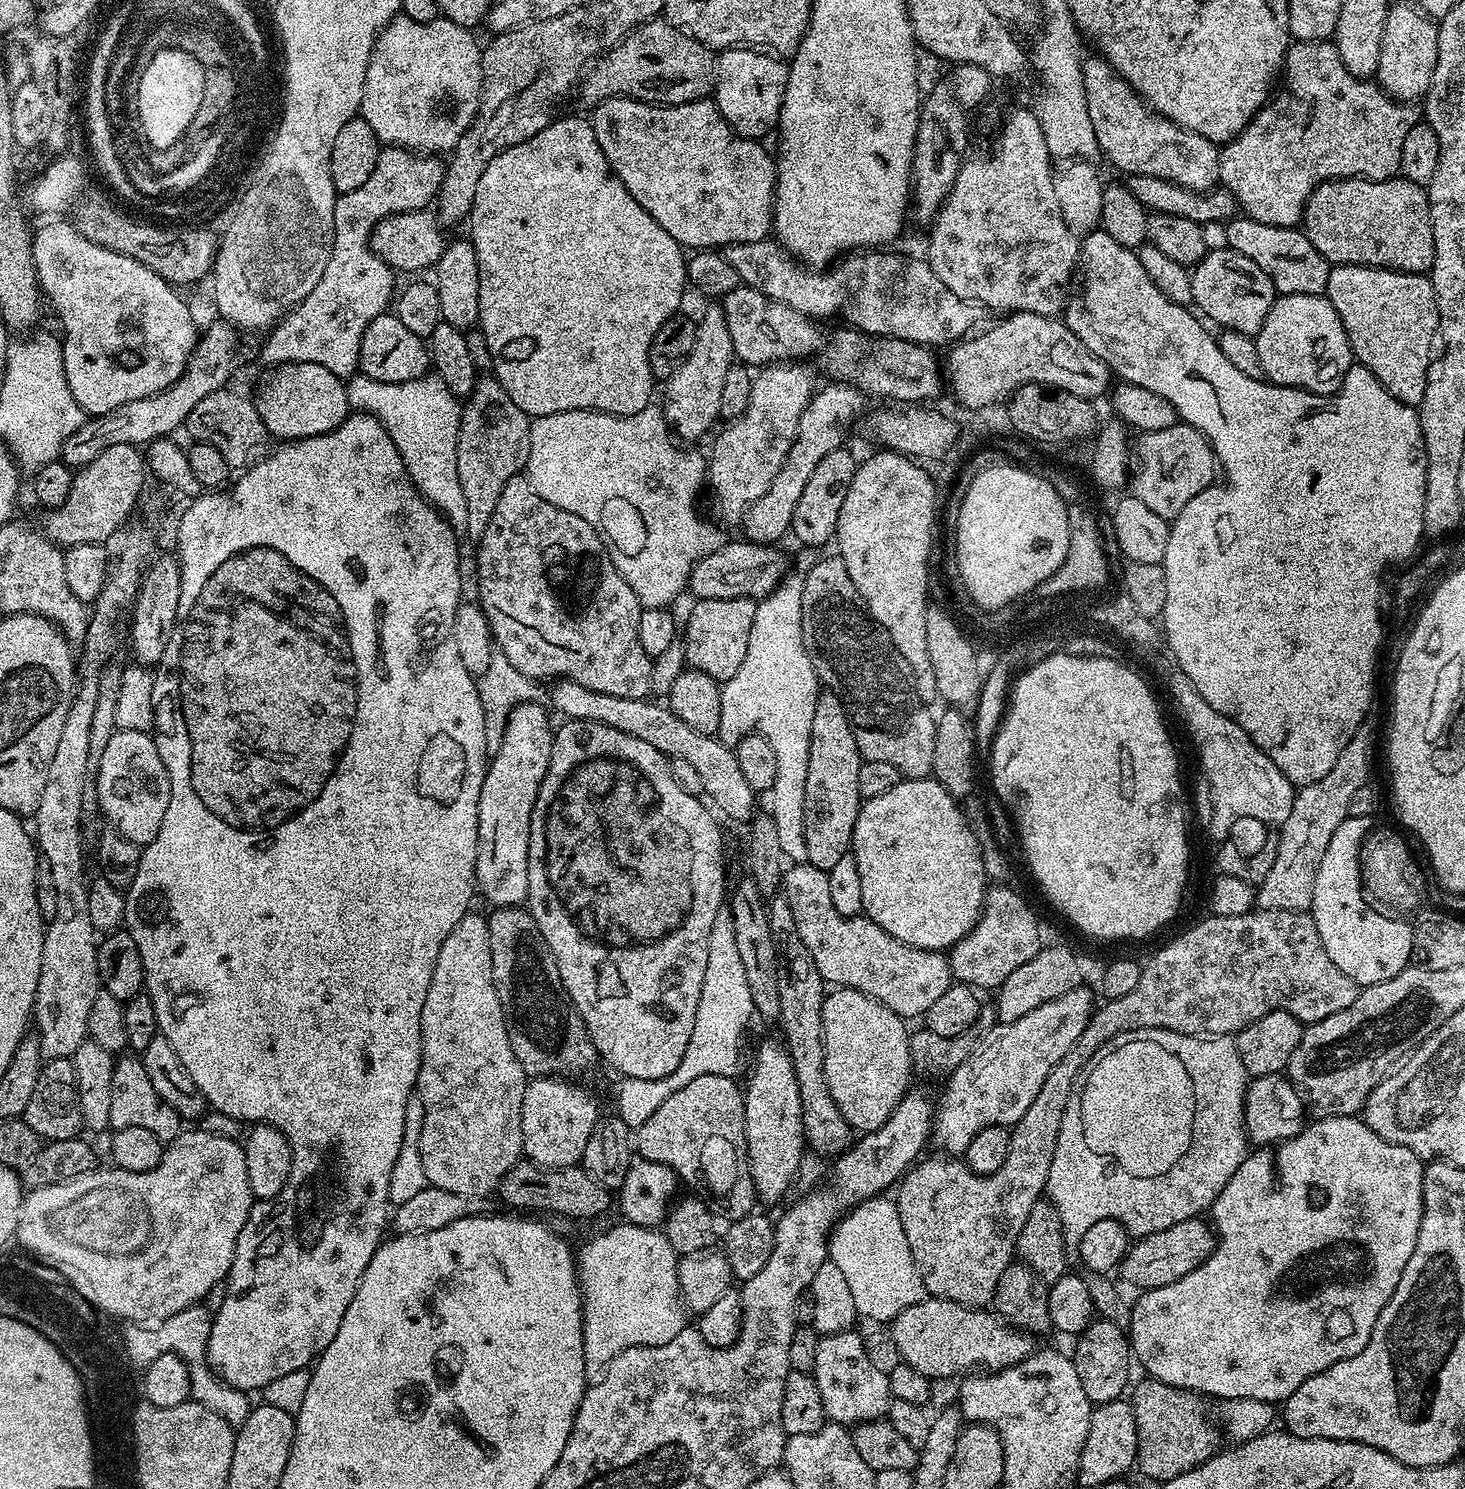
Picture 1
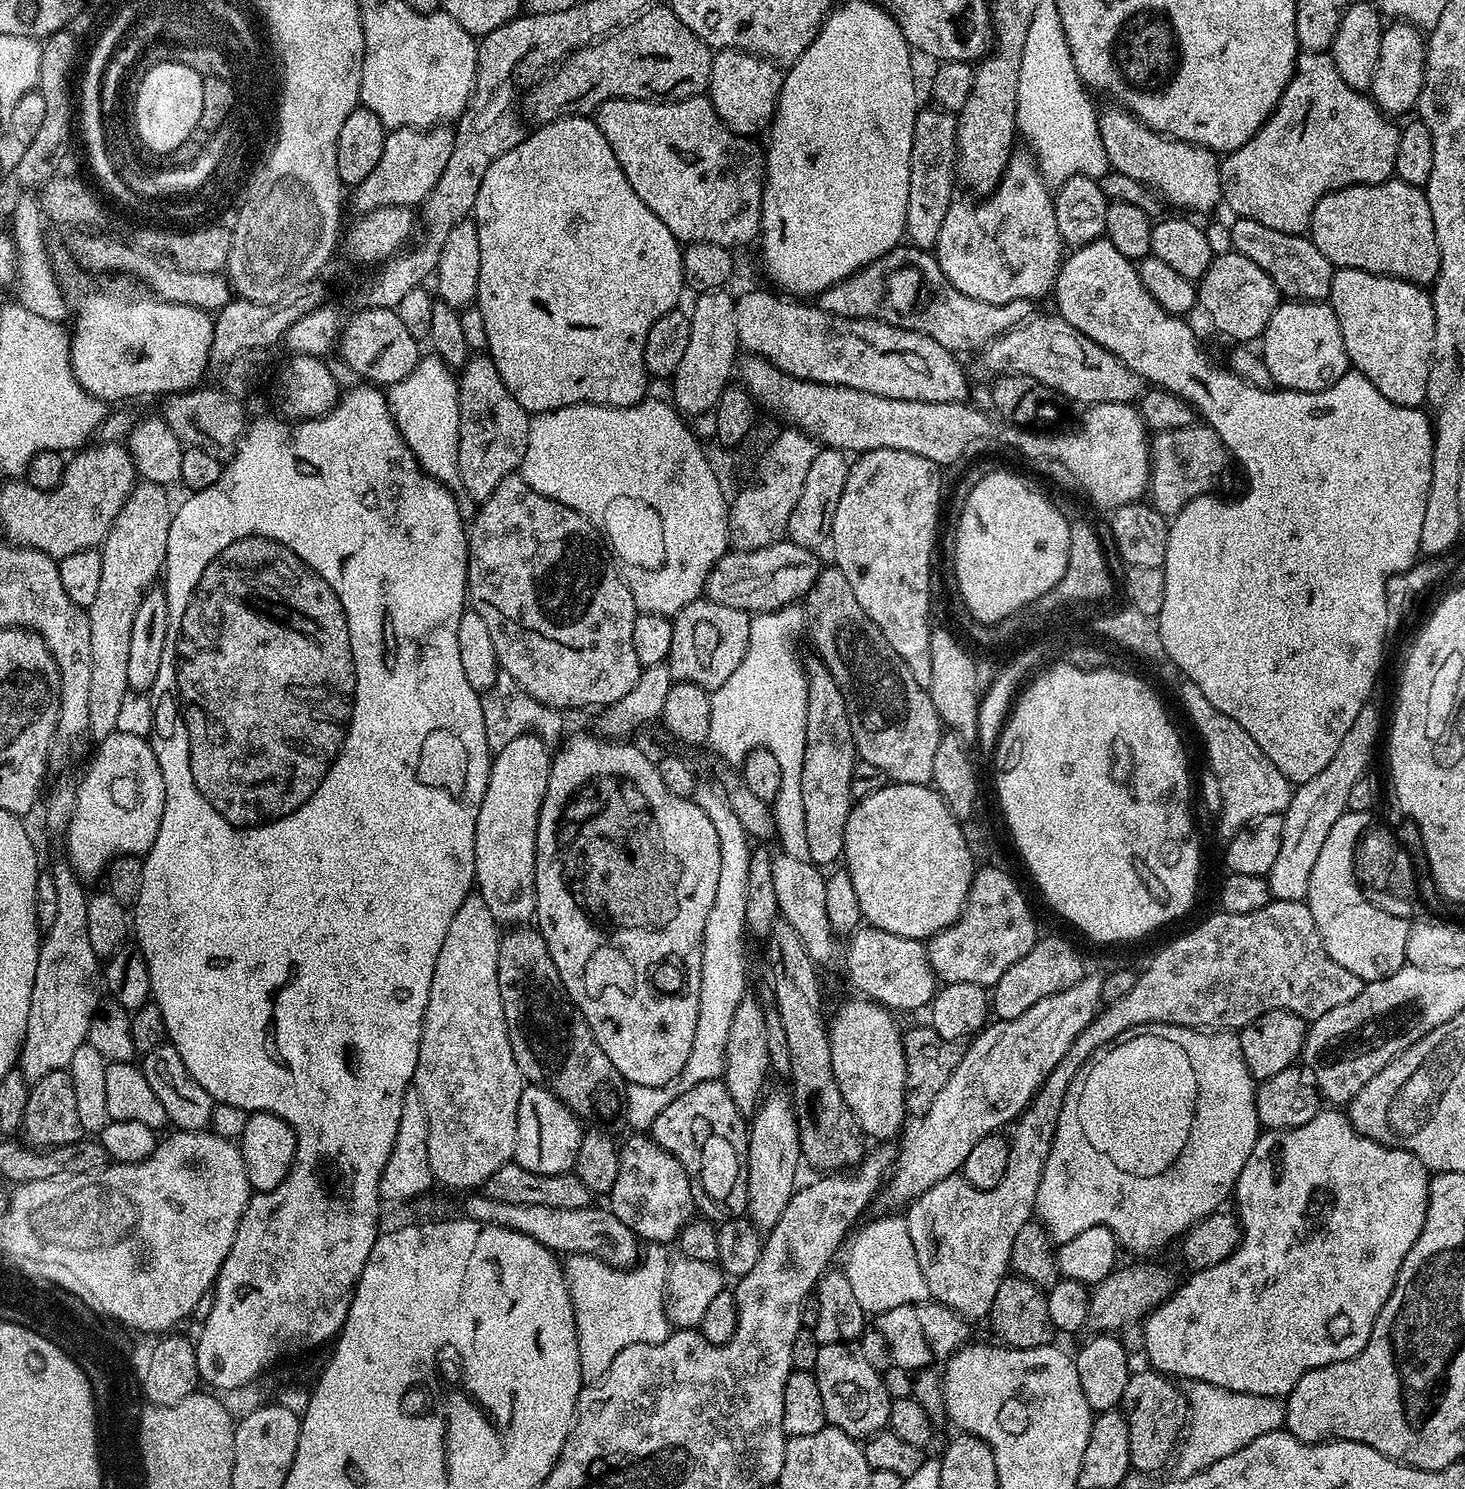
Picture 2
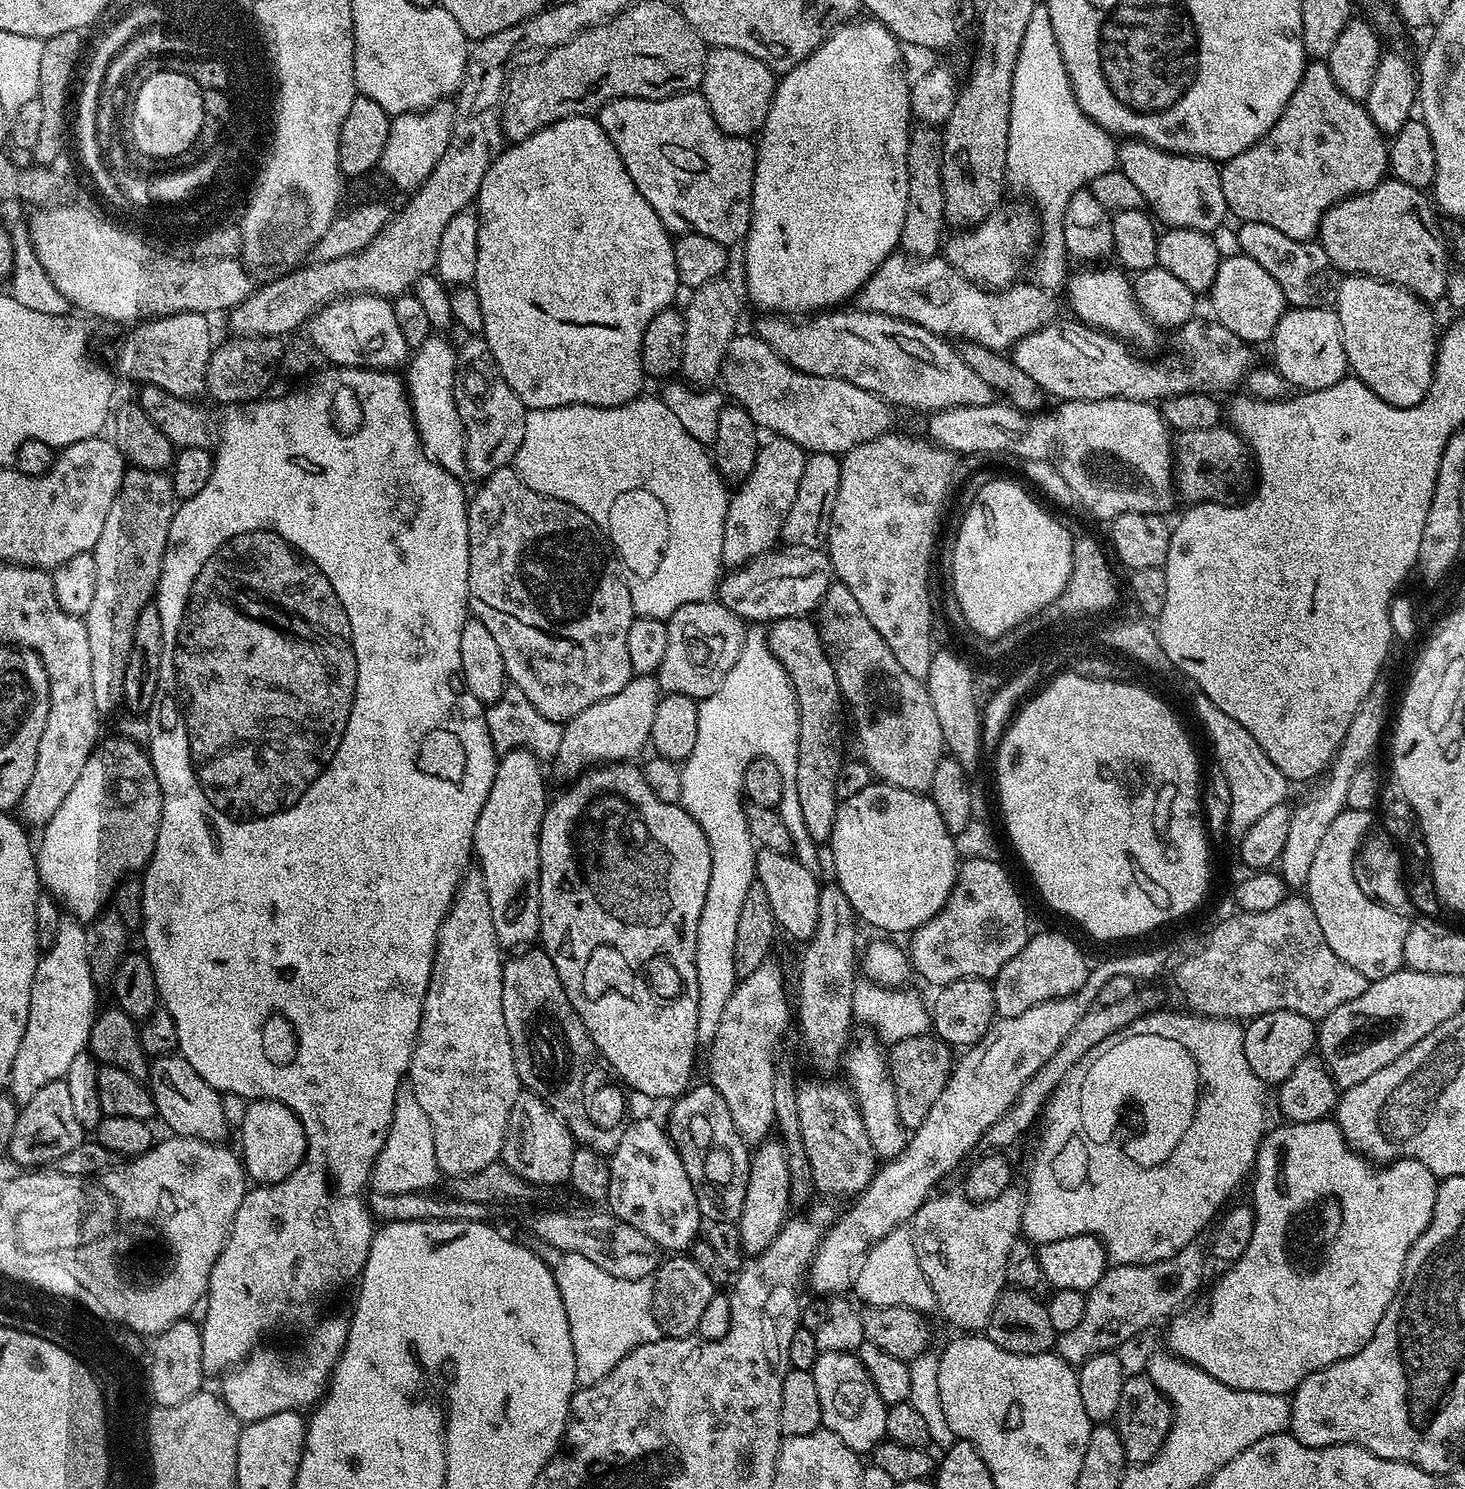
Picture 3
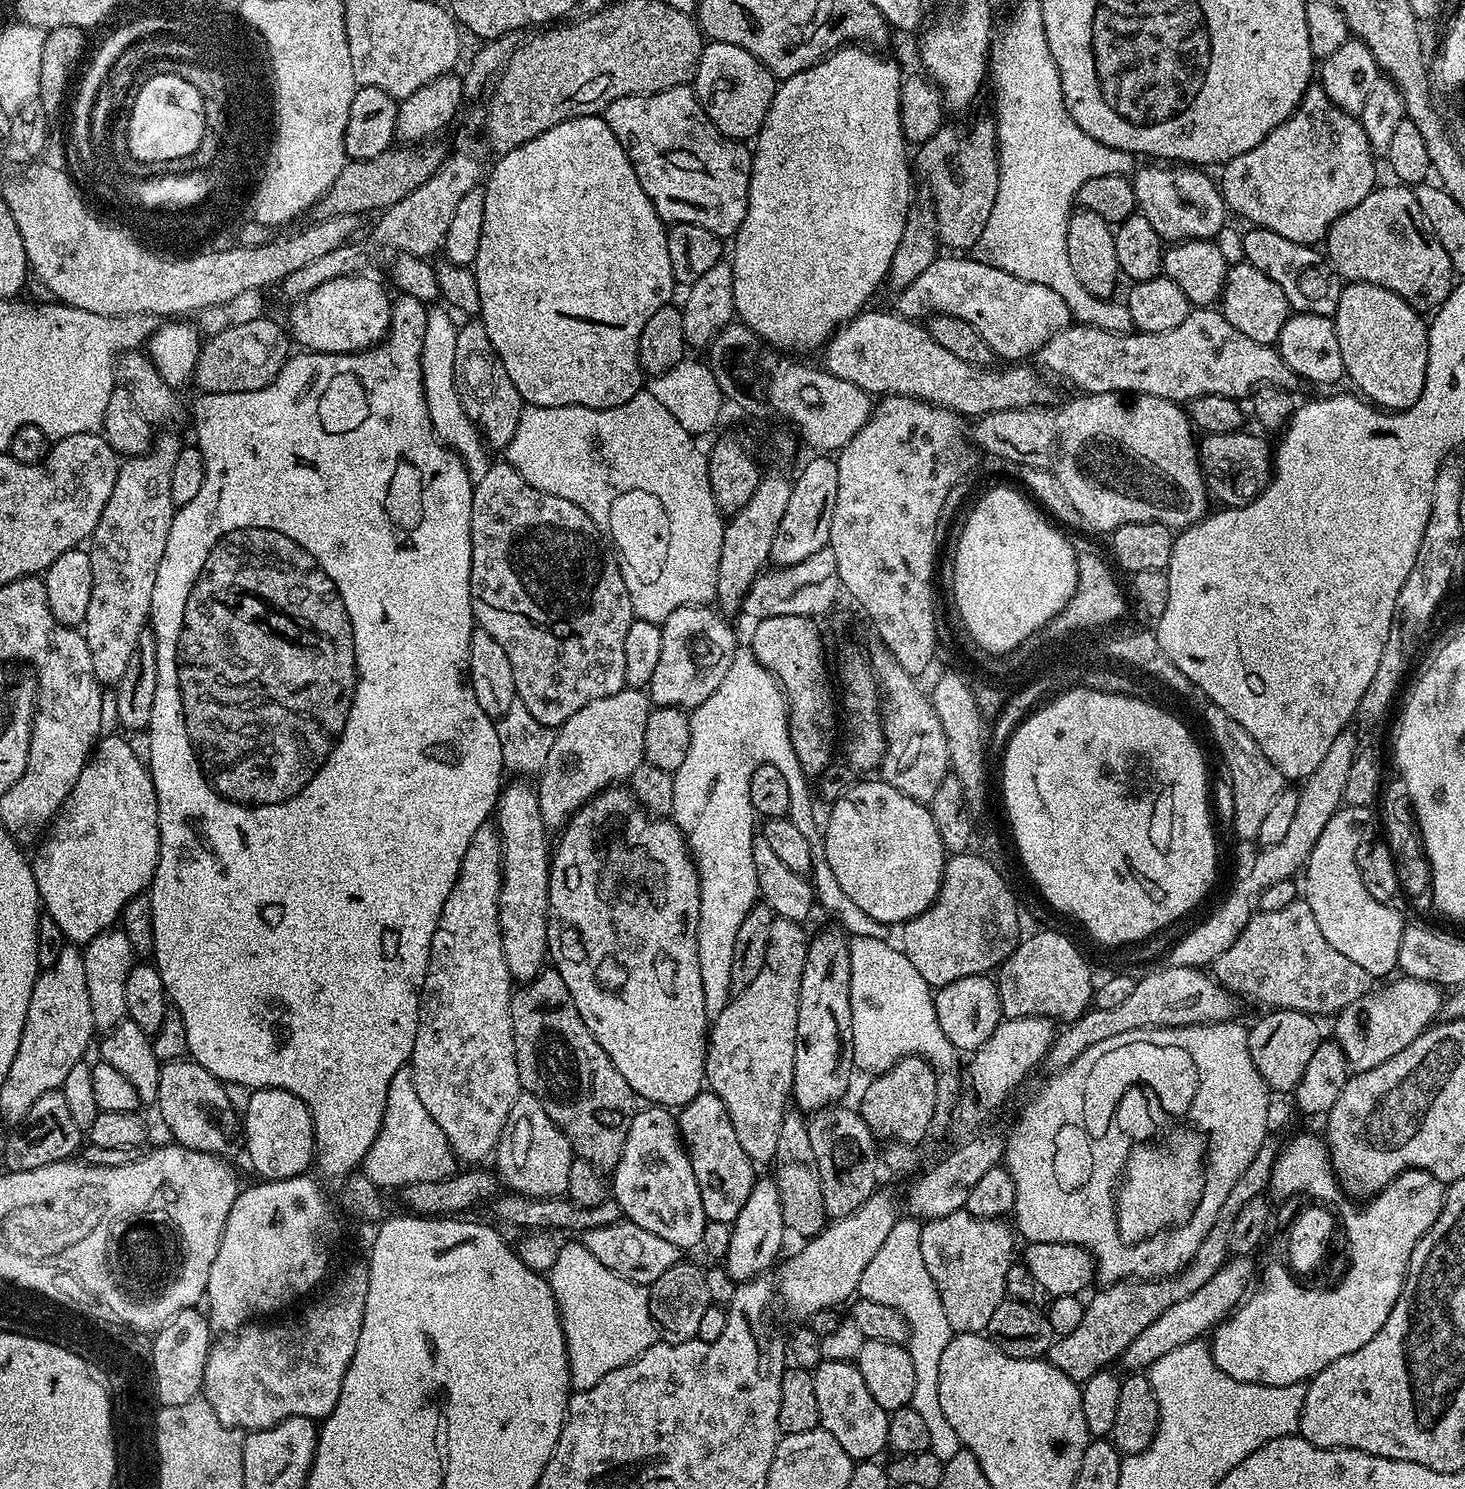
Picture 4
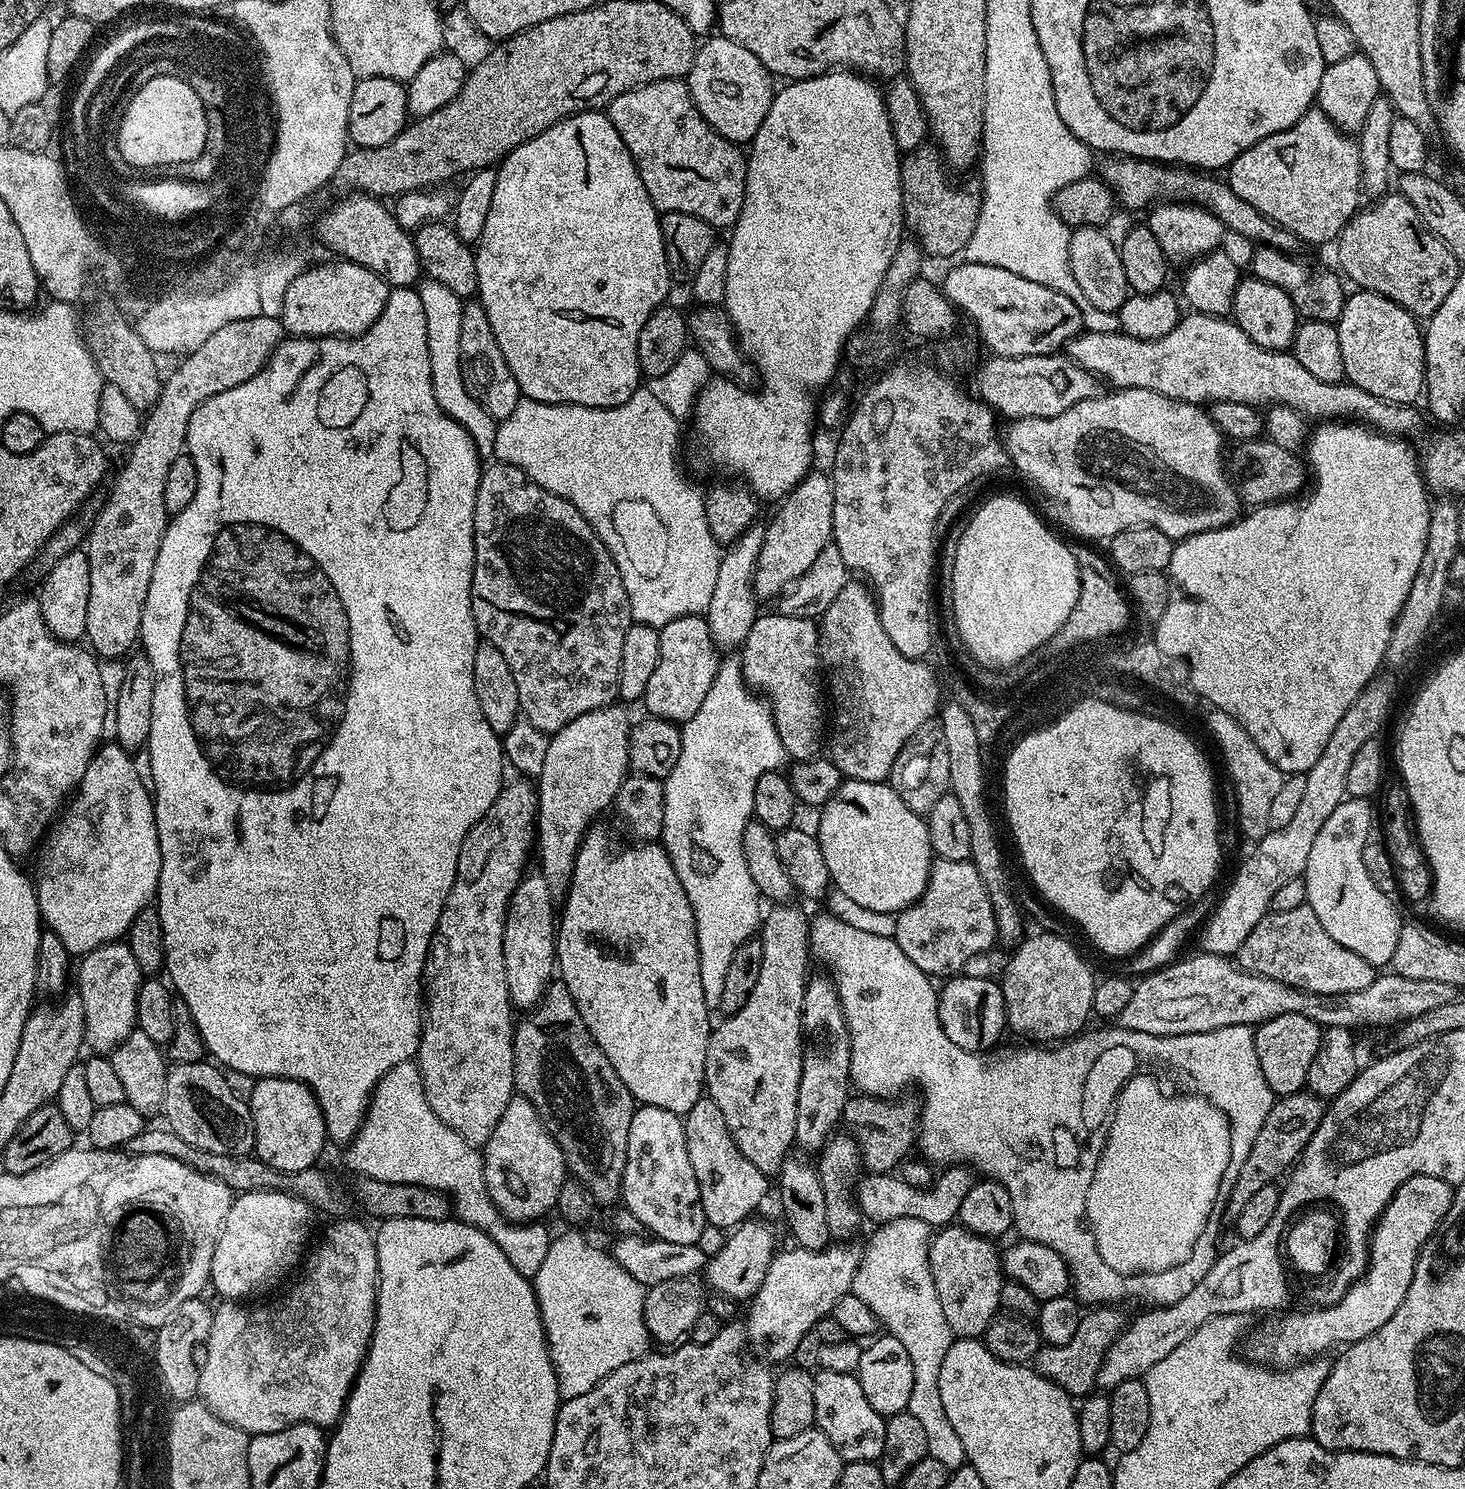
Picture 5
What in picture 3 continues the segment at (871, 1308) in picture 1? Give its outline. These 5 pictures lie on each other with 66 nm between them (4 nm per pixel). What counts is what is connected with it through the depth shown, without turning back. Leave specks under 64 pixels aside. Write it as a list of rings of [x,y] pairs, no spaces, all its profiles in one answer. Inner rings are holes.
[[[907,1227],[894,1229],[887,1238],[872,1247],[859,1274],[856,1275],[854,1292],[865,1300],[865,1305],[878,1308],[902,1306],[921,1314],[928,1314],[928,1311],[936,1308],[934,1290],[930,1290],[930,1282],[926,1282],[926,1274],[922,1274],[912,1233]]]

